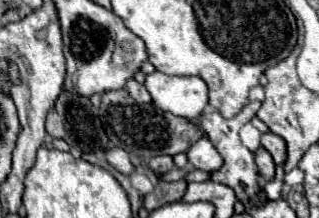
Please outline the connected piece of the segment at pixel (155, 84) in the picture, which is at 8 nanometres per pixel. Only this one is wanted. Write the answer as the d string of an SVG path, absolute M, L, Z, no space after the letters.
M155 71L147 75L145 87L159 109L185 119L197 119L209 103L207 83L201 77L171 77L161 71Z

